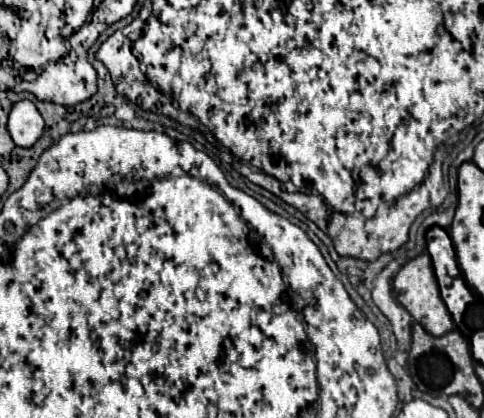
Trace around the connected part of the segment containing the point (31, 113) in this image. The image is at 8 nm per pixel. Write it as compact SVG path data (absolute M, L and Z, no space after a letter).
M22 100L12 106L8 116L8 132L16 146L30 148L42 136L42 130L44 120L30 100Z

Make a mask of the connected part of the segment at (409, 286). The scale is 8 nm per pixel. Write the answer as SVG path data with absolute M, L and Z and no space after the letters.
M420 254L412 260L408 260L400 270L398 274L394 276L394 292L396 292L396 298L398 302L410 312L410 316L424 326L426 332L430 332L432 336L442 336L450 330L454 330L454 322L450 318L450 312L446 310L442 298L440 298L440 292L438 292L438 284L436 284L436 278L434 278L434 272L432 272L432 260L428 254Z

